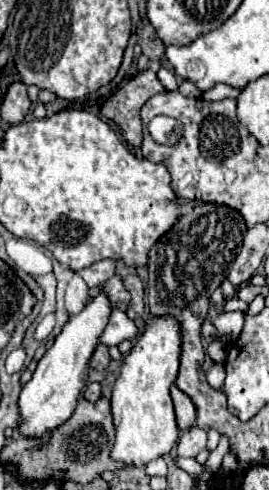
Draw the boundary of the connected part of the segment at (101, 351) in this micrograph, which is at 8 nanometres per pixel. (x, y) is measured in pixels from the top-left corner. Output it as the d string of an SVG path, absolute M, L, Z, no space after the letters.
M98 343L94 353L92 353L92 359L90 359L90 367L92 369L106 369L110 363L110 355L108 355L108 347Z

